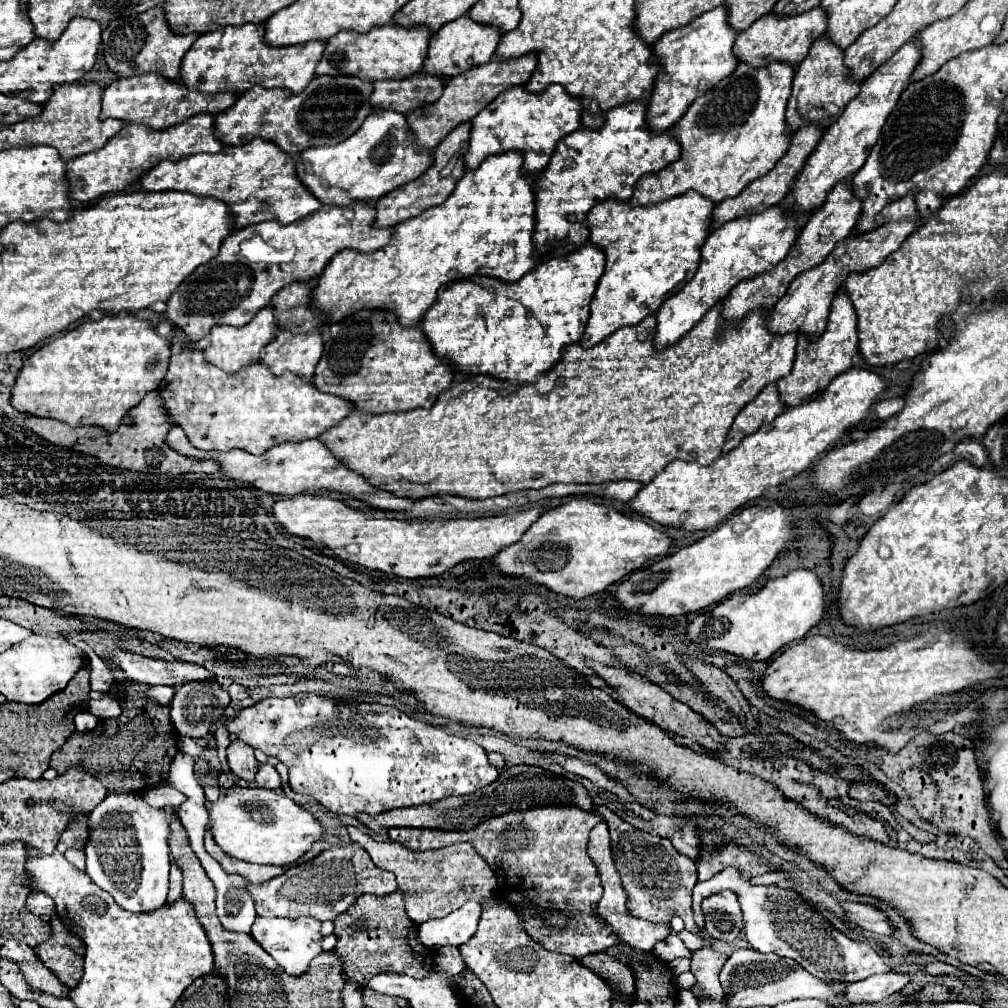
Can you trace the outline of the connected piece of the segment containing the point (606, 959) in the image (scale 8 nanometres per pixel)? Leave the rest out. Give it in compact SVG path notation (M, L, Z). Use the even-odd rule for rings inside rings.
M604 952L600 954L590 954L584 956L580 960L582 966L586 966L588 970L592 970L594 974L598 974L616 994L630 998L634 996L636 988L634 988L634 976L630 972L628 966L622 966L622 962L618 962L612 956L606 956Z

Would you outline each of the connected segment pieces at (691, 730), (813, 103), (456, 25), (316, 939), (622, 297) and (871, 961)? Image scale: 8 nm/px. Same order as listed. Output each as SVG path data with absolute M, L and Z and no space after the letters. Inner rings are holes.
M588 662L588 664L590 664L590 666L594 668L594 672L596 672L600 678L604 678L606 684L622 698L622 704L624 704L626 708L634 710L638 716L642 716L642 718L654 722L656 726L660 726L660 728L666 730L666 732L674 732L674 734L678 734L678 736L682 736L682 738L688 738L688 740L692 740L692 742L696 742L696 744L700 744L700 746L706 746L706 750L718 750L718 752L724 750L724 746L726 746L724 736L722 736L702 714L694 712L694 710L692 710L690 706L686 706L684 702L672 698L672 696L670 696L666 690L662 690L660 686L656 686L656 684L652 684L652 682L644 682L644 680L640 680L640 678L636 678L636 676L632 676L632 674L628 674L628 672L624 672L624 670L620 670L620 668L602 666L602 664L596 664L596 662Z
M826 36L818 38L794 74L792 96L790 96L788 108L786 108L786 124L790 128L790 134L794 134L798 128L806 126L802 122L816 122L816 124L828 124L830 126L834 122L834 118L826 118L824 112L816 110L816 106L832 102L840 110L844 110L844 106L858 94L858 90L860 90L860 84L850 80L848 70L842 62L842 50L838 46L834 46Z
M464 14L458 20L442 26L436 34L432 34L422 74L434 74L438 78L450 78L450 76L464 74L466 70L470 70L474 66L486 64L486 62L490 62L494 58L500 36L502 34L500 34L498 28L476 24L476 22L472 22L468 18L468 14Z
M256 918L250 930L252 940L256 940L290 976L300 976L306 972L306 966L314 956L322 952L320 946L320 926L314 918Z
M690 190L662 204L642 208L632 208L628 202L612 198L596 204L586 214L590 242L602 248L606 266L590 304L592 310L580 346L592 348L618 328L634 326L646 316L656 314L662 302L696 274L700 246L710 230L712 208L714 204L708 198Z
M726 868L714 878L698 882L694 887L692 908L696 924L700 928L705 927L702 900L725 889L734 890L738 894L740 906L744 906L744 934L750 946L758 952L772 952L784 958L792 958L816 978L836 984L858 982L868 976L890 970L890 966L886 966L868 944L854 942L848 936L840 934L830 922L822 918L822 914L812 910L796 892L782 890L776 886L752 886L750 880L738 874L738 870L734 868Z

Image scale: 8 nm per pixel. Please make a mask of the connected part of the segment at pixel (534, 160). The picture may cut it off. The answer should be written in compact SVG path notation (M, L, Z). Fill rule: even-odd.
M552 84L542 94L528 94L524 86L514 86L470 120L470 146L464 154L464 166L476 170L486 156L514 150L524 156L522 174L538 174L548 166L558 140L578 130L578 126L580 100L568 96L562 86Z

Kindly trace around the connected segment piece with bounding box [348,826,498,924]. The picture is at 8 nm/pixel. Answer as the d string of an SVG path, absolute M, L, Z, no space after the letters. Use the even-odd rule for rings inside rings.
M354 826L348 828L348 834L356 844L360 844L370 854L372 862L378 868L394 872L398 880L398 890L402 892L406 902L406 914L416 924L424 924L432 918L444 918L446 914L464 906L469 899L483 904L496 896L498 884L494 882L494 874L490 874L490 866L482 862L482 856L470 844L462 842L442 850L412 852L404 846L398 846L396 842L374 842L370 836L366 836Z

